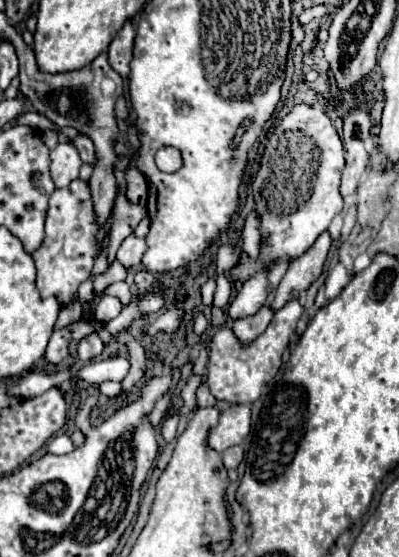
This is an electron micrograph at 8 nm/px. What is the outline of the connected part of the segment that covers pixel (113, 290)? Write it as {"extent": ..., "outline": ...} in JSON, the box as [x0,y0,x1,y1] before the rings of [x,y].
{"extent":[102,285,132,305],"outline":[[[110,285],[102,295],[112,295],[112,297],[118,297],[124,305],[128,305],[130,303],[130,299],[132,299],[132,293],[130,293],[130,289],[128,289],[128,285]]]}

